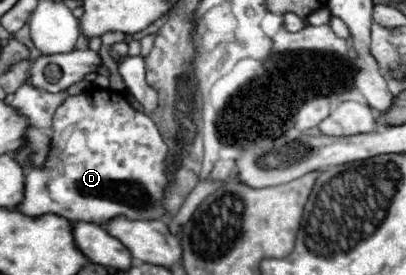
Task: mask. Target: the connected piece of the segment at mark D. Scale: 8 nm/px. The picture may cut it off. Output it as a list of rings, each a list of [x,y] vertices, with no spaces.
[[[89,89],[85,93],[79,93],[79,95],[69,95],[55,111],[53,115],[53,135],[51,135],[51,151],[49,151],[49,159],[45,159],[45,167],[33,167],[27,177],[25,177],[25,199],[23,203],[19,205],[19,211],[29,215],[29,217],[39,217],[39,215],[45,215],[45,213],[55,213],[55,215],[61,215],[73,223],[77,221],[89,221],[89,223],[95,223],[95,225],[107,225],[113,217],[127,217],[127,219],[163,219],[165,217],[165,207],[161,207],[161,195],[165,191],[165,183],[169,183],[169,177],[165,175],[165,155],[169,153],[169,149],[165,147],[165,141],[161,137],[161,133],[157,131],[157,125],[153,123],[153,119],[149,119],[147,113],[141,113],[141,111],[135,111],[121,93],[113,91],[113,89]]]

